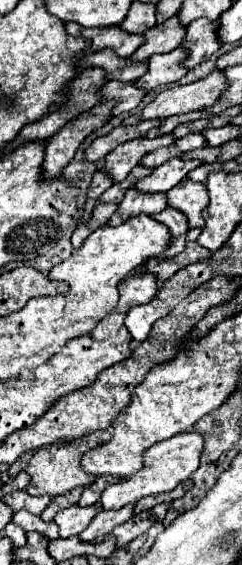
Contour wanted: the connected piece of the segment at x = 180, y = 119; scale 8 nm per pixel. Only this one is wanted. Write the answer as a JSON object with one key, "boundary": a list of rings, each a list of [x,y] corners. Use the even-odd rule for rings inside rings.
{"boundary":[[[195,111],[195,113],[189,113],[189,115],[175,115],[175,117],[169,117],[169,119],[165,119],[165,121],[161,123],[161,133],[171,133],[177,125],[187,123],[187,121],[193,121],[193,119],[197,119],[197,111]]]}

